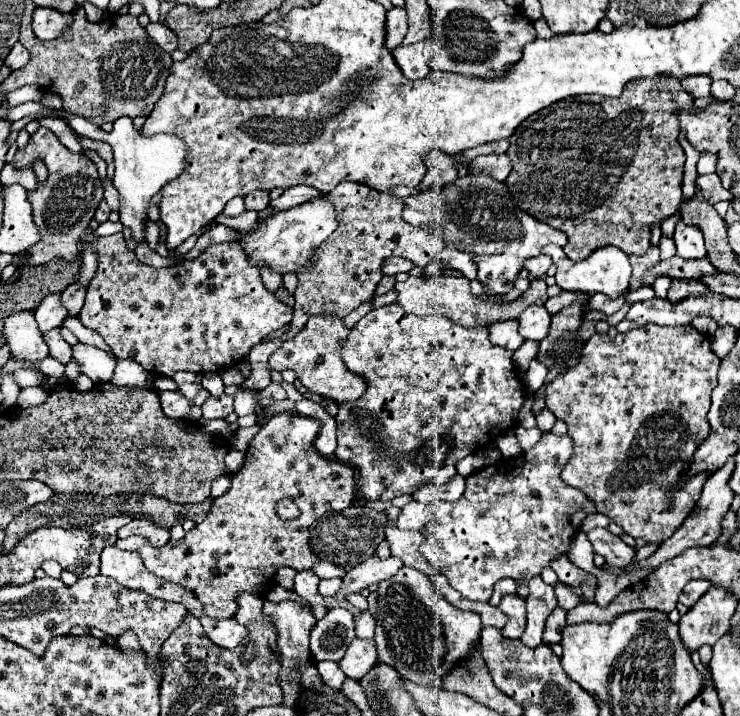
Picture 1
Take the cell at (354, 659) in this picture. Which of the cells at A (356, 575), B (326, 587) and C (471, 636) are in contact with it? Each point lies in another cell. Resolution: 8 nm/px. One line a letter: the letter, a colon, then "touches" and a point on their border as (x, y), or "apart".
A: apart
B: apart
C: touches (376, 649)

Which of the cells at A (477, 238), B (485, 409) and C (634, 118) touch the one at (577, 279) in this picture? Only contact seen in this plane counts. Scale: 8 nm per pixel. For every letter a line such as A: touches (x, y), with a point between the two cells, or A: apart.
A: touches (552, 244)
B: apart
C: touches (594, 251)

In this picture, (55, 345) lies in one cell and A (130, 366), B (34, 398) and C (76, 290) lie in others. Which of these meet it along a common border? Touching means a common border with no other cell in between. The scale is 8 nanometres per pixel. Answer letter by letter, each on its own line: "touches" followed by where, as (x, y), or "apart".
A: apart
B: apart
C: apart

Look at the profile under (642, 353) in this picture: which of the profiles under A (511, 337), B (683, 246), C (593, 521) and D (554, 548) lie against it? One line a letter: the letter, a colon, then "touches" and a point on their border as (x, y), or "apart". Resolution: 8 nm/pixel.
A: apart
B: apart
C: touches (612, 521)
D: touches (571, 485)

